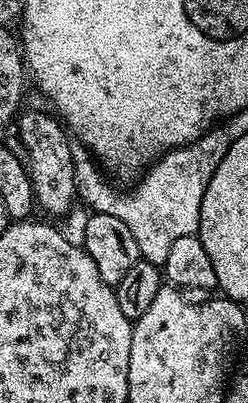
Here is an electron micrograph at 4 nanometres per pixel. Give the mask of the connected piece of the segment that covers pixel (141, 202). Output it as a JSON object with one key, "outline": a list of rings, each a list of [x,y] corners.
{"outline":[[[218,125],[203,134],[198,141],[178,149],[168,150],[147,167],[136,180],[136,186],[127,193],[116,190],[108,181],[109,177],[96,162],[95,158],[79,142],[73,143],[72,159],[74,160],[74,174],[76,195],[93,213],[115,216],[122,220],[134,235],[134,240],[141,245],[141,257],[158,267],[163,267],[171,245],[182,236],[196,234],[200,229],[202,198],[205,195],[210,177],[222,162],[216,158],[216,146],[212,146],[212,166],[204,166],[208,174],[204,174],[204,182],[200,182],[200,170],[196,170],[196,162],[188,162],[184,154],[192,154],[192,150],[200,150],[208,138],[216,138],[216,134],[224,134]]]}

